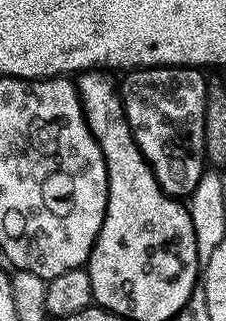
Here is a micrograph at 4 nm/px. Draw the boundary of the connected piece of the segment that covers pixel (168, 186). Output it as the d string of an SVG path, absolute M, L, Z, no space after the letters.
M136 67L120 79L122 104L128 125L140 153L154 170L156 181L166 195L189 197L196 189L202 172L208 167L204 149L204 109L206 108L207 76L197 67Z

